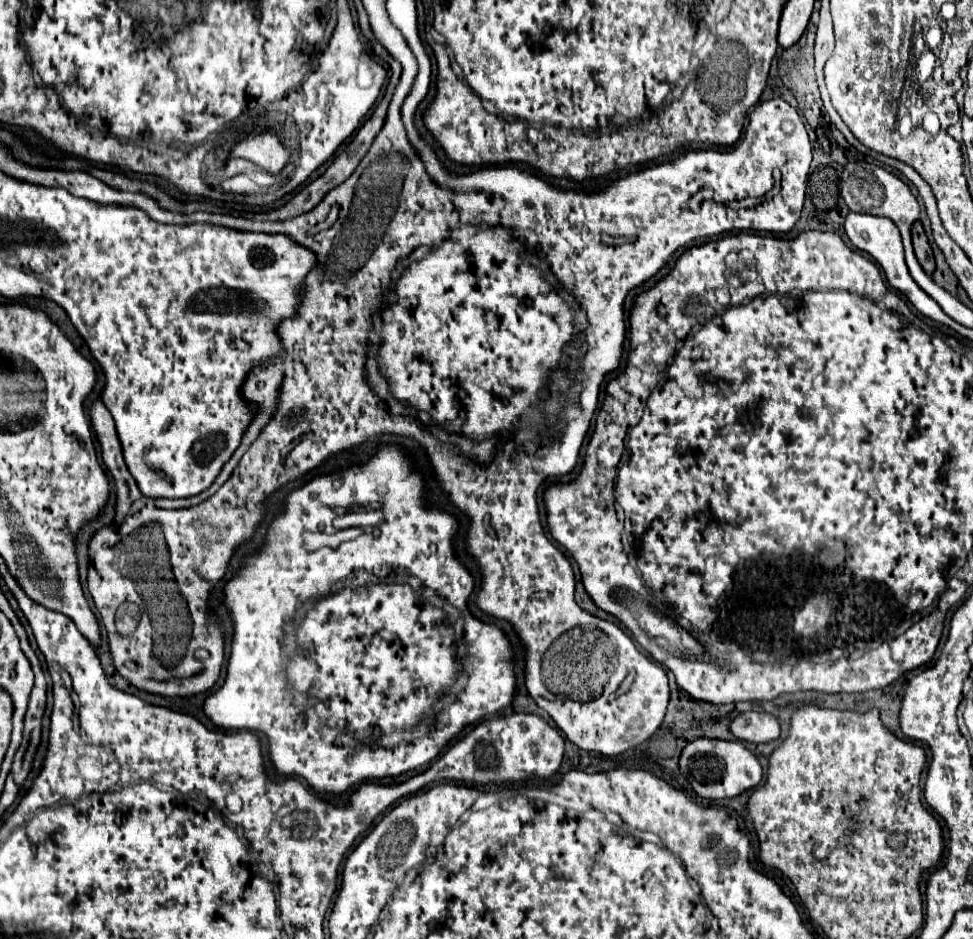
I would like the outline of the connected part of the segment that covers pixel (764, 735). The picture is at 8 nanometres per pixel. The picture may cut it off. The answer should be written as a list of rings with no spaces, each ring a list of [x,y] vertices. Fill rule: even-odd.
[[[744,712],[730,724],[732,734],[738,740],[752,744],[766,744],[780,738],[780,724],[766,712]]]

